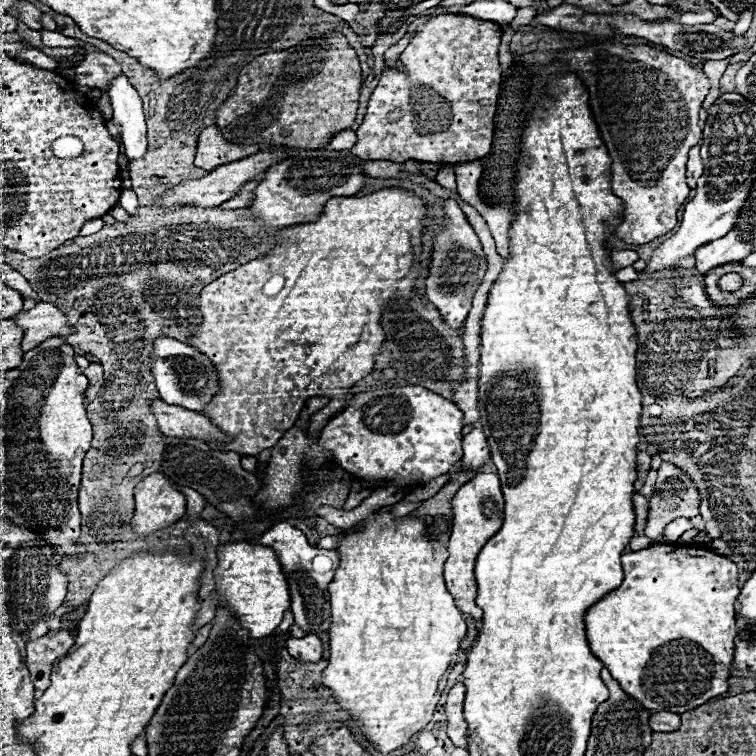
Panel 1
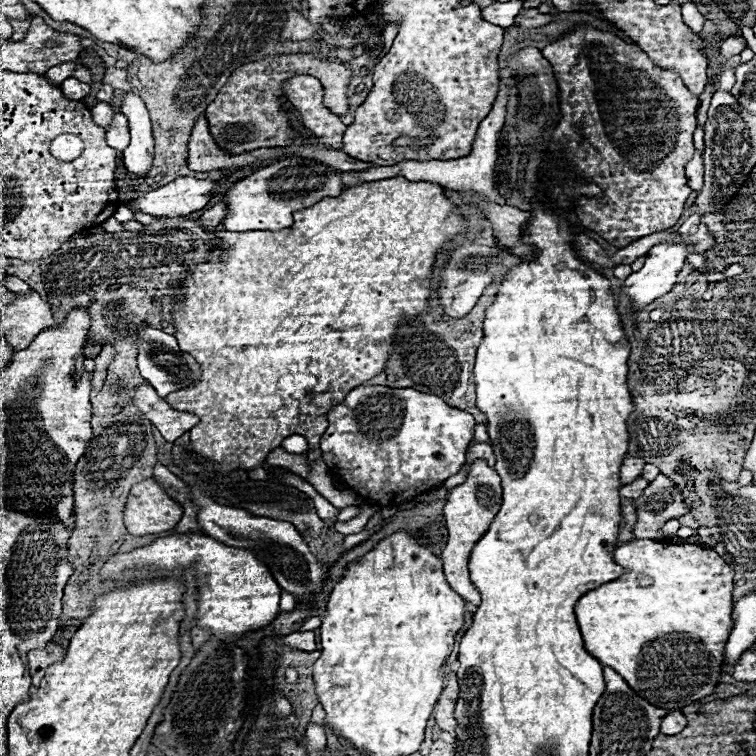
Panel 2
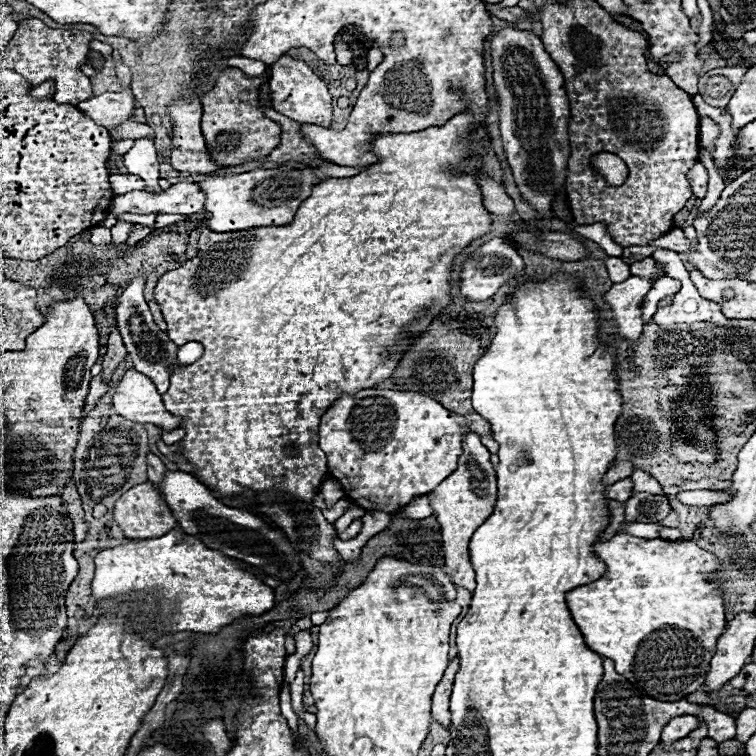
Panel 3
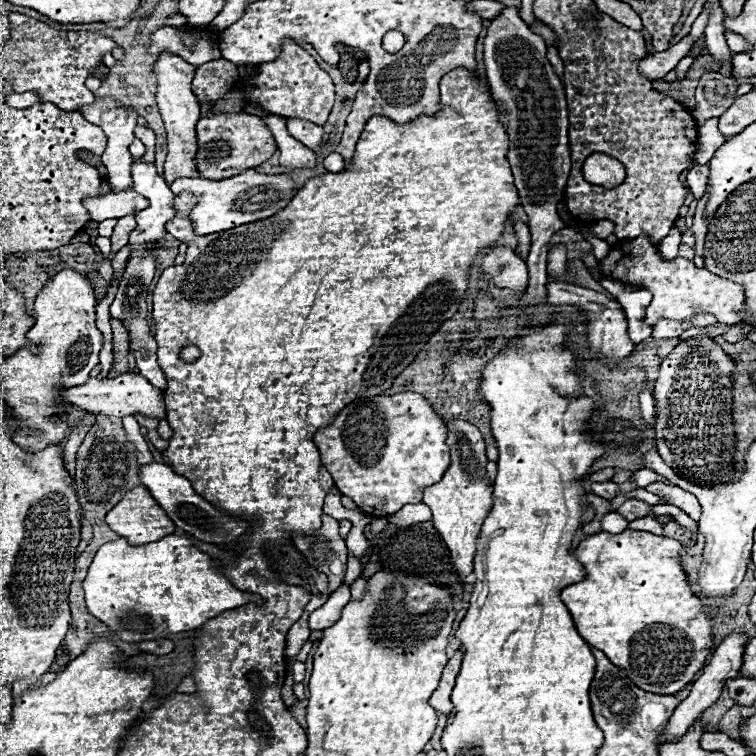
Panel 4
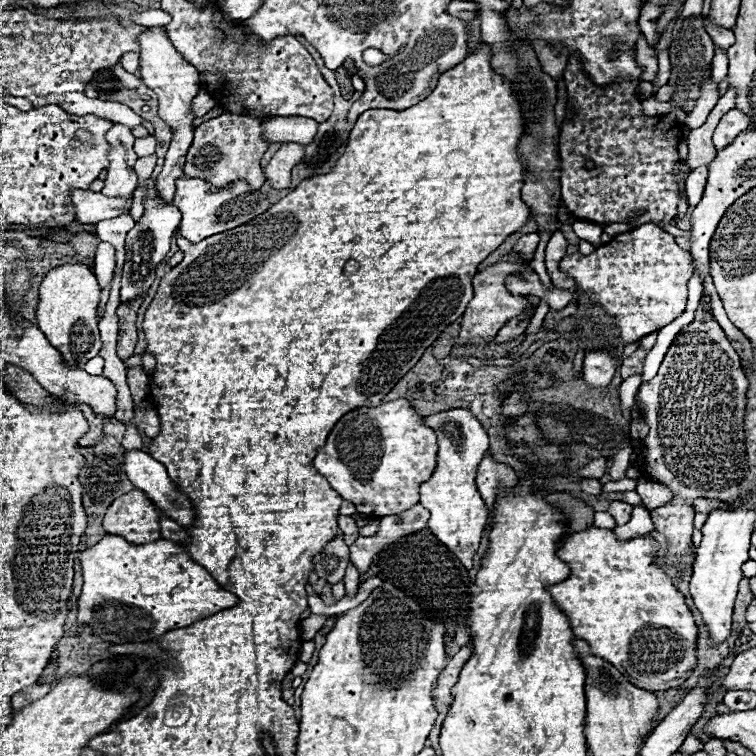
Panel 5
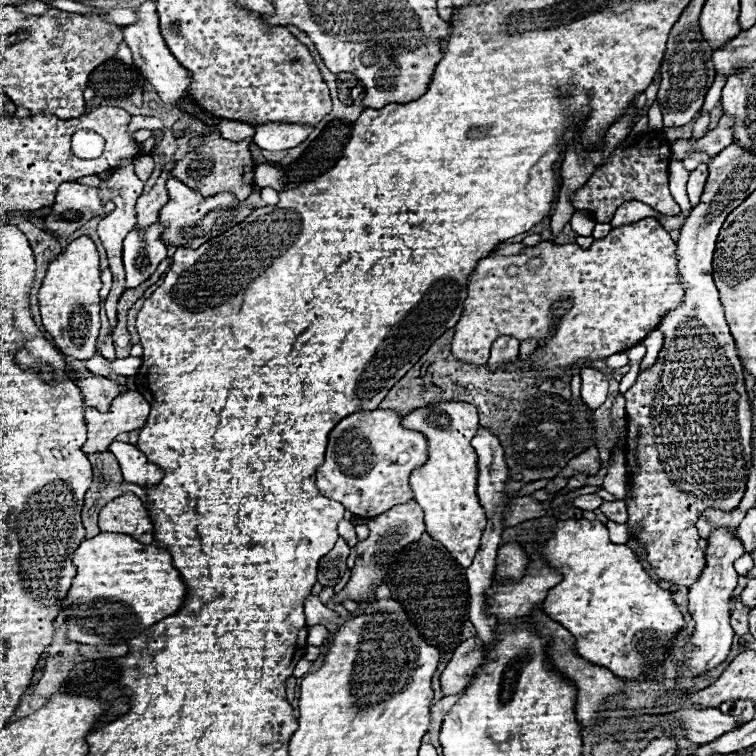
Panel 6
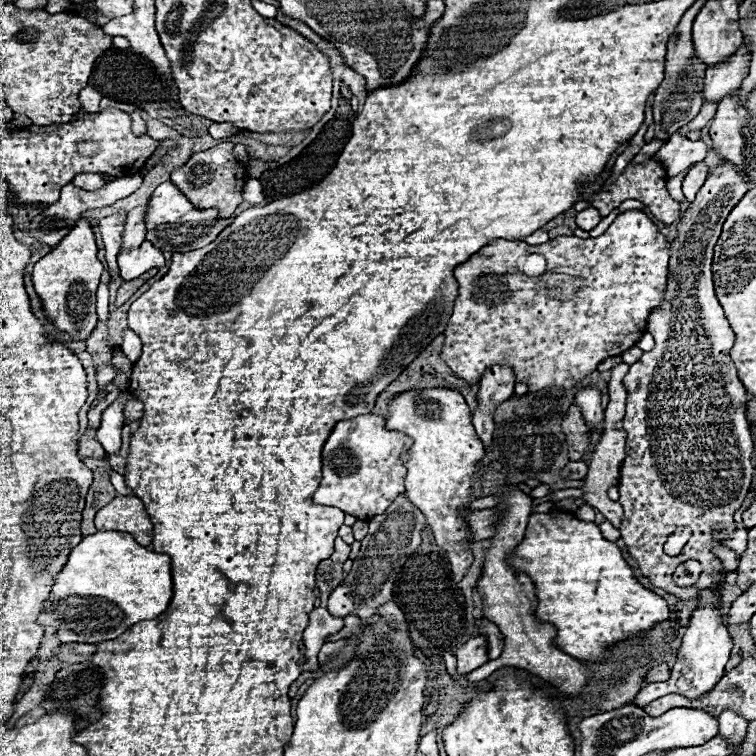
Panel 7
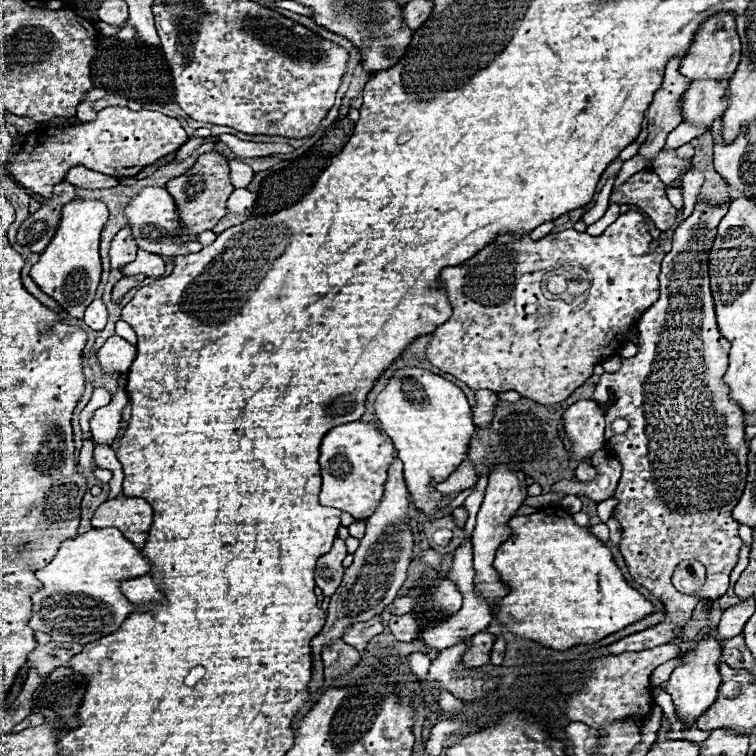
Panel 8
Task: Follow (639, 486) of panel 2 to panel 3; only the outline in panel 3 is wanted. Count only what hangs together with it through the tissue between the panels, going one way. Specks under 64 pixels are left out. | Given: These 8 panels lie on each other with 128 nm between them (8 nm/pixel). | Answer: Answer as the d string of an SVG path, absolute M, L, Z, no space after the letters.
M626 478L622 482L616 482L612 486L608 486L608 498L612 500L618 500L618 502L626 502L630 496L632 496L632 490L634 490L634 482L632 478Z

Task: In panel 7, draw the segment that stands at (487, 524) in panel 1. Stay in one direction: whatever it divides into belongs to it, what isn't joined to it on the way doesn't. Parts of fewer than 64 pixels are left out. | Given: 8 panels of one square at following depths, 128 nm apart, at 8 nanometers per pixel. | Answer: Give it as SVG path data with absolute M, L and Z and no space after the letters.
M412 390L390 400L386 428L414 438L414 446L408 452L410 458L404 464L408 468L406 496L426 516L436 544L444 548L450 558L454 578L462 580L474 562L472 532L462 512L470 512L470 504L478 498L474 494L482 486L478 468L484 458L484 446L472 428L470 408L456 390Z

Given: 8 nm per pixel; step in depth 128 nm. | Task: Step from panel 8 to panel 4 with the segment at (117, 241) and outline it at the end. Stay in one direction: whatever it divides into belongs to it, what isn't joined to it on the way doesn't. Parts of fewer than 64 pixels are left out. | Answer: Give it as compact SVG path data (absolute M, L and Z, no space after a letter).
M160 54L156 62L156 76L158 76L158 110L162 114L166 132L168 132L168 156L164 162L164 178L166 182L174 182L176 178L192 178L200 176L196 168L196 152L198 152L198 138L196 138L196 124L200 120L200 102L196 94L192 92L192 78L194 78L194 66L182 60L174 54Z

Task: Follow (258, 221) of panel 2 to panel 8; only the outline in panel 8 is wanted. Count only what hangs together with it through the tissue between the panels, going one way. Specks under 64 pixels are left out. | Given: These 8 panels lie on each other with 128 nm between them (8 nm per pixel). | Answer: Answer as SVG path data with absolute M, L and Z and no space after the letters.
M158 186L144 188L126 206L124 214L128 216L132 234L142 250L148 250L148 252L160 254L160 256L186 256L186 254L194 254L194 252L202 250L202 244L198 238L194 242L188 240L188 230L184 230L184 226L180 222L180 214L174 204L174 198L168 194L166 188L158 188Z

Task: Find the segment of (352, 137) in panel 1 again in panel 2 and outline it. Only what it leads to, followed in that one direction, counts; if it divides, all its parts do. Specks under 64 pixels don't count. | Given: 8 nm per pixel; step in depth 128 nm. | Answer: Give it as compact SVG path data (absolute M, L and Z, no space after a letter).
M308 74L294 76L284 84L284 96L300 112L302 122L330 150L340 150L346 126L322 106L322 84Z

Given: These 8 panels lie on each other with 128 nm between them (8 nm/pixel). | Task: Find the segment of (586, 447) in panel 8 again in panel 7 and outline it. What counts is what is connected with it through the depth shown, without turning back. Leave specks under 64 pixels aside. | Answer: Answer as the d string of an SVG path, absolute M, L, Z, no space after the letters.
M594 386L580 388L576 394L576 402L582 408L582 416L588 424L588 428L594 432L598 428L604 428L604 412L602 412L602 392Z

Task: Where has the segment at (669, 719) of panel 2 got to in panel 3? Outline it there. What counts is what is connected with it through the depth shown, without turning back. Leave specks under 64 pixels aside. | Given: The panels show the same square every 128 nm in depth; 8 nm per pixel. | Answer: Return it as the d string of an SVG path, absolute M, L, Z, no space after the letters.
M684 714L684 716L676 716L672 718L664 730L662 730L662 742L664 744L672 744L684 736L688 736L692 730L698 728L698 720L696 716L690 716L690 714Z

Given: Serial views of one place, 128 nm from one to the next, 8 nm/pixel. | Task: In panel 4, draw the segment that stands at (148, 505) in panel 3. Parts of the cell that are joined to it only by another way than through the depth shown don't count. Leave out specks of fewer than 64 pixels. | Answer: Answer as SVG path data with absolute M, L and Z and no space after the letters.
M138 486L130 490L108 514L108 526L130 544L156 542L176 530L152 494Z

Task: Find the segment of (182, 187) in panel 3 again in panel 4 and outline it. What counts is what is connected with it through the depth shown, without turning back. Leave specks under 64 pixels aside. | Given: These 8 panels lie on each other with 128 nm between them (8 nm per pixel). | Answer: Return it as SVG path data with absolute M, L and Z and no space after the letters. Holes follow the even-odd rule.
M124 190L124 192L108 192L98 198L84 198L82 204L86 206L94 222L102 222L106 218L132 216L144 210L144 206L148 206L148 200L136 194L134 190ZM178 194L178 196L174 196L172 206L178 212L190 212L192 206L196 206L196 198L192 198L192 194Z

